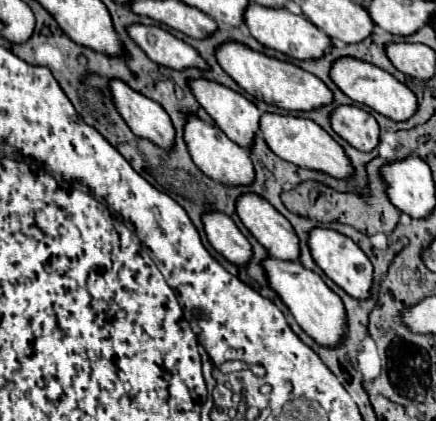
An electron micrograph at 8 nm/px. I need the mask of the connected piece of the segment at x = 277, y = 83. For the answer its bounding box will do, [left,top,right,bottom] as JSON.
[215,41,333,111]

